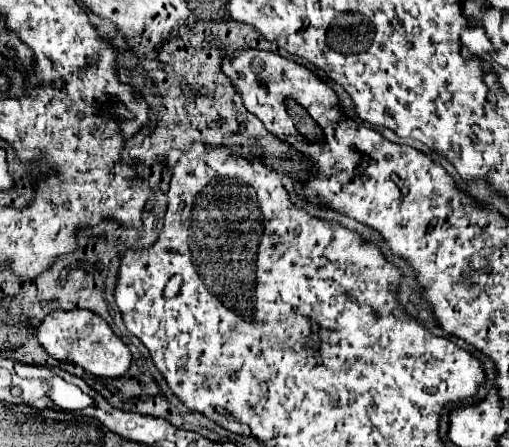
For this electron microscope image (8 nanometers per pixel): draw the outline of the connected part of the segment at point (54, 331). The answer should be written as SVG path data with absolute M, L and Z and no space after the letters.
M73 309L73 311L53 311L49 313L39 325L37 325L37 341L43 343L43 349L57 361L69 361L73 365L83 367L85 371L97 375L97 377L123 377L131 365L131 351L127 349L127 345L111 331L111 327L93 311L85 311L85 309Z

